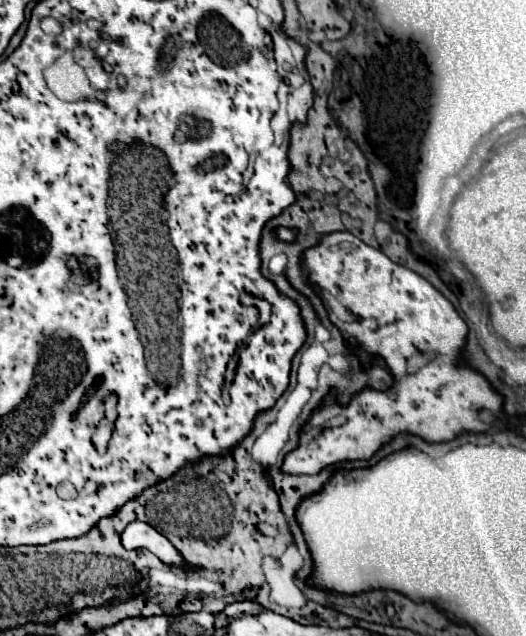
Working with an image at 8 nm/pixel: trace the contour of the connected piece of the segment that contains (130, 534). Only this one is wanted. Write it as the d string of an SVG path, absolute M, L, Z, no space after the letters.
M130 522L122 532L122 546L128 550L146 548L156 554L166 566L178 566L180 570L198 570L198 566L190 566L180 552L164 538L156 528L148 526L146 522Z

